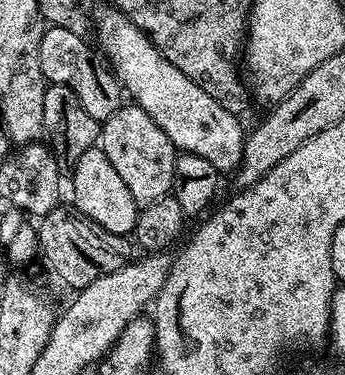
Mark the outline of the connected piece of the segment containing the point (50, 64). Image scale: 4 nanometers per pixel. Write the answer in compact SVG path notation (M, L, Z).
M46 27L39 46L39 66L49 84L62 84L79 98L79 106L99 122L111 118L115 110L123 107L123 89L117 77L106 65L101 65L102 57L89 49L89 40L70 30Z

